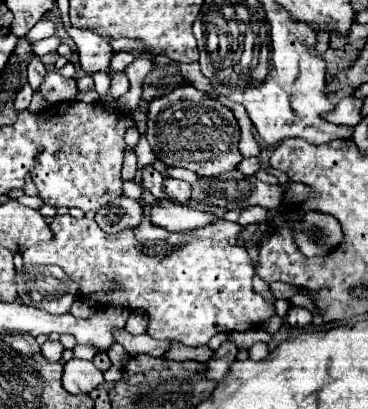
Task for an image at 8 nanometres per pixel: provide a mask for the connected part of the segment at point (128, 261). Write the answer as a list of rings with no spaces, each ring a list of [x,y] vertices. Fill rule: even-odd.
[[[55,215],[53,217],[53,223],[51,223],[51,231],[53,231],[53,241],[49,241],[49,243],[39,243],[39,245],[31,245],[29,249],[25,249],[23,251],[23,263],[25,265],[59,265],[65,273],[67,273],[67,277],[71,279],[71,281],[75,281],[77,283],[77,287],[79,287],[79,295],[83,297],[83,299],[89,299],[93,305],[97,305],[97,307],[101,307],[101,305],[121,305],[121,307],[125,307],[125,309],[129,309],[129,311],[141,311],[141,313],[145,313],[147,315],[147,319],[149,319],[149,335],[153,337],[153,339],[171,339],[171,341],[179,341],[179,343],[183,343],[183,345],[189,345],[189,347],[203,347],[203,345],[207,345],[207,341],[215,335],[215,333],[227,333],[227,331],[249,331],[249,329],[257,329],[263,321],[267,321],[269,317],[273,317],[275,315],[275,305],[273,303],[269,303],[267,299],[263,299],[257,291],[253,291],[253,285],[251,285],[251,279],[253,279],[253,265],[251,265],[251,259],[249,259],[249,255],[247,255],[247,251],[243,249],[243,247],[231,247],[227,241],[215,241],[215,239],[199,239],[199,237],[191,237],[189,239],[189,231],[167,231],[169,235],[167,235],[167,239],[165,239],[165,243],[169,245],[169,249],[165,251],[165,253],[161,253],[161,255],[149,255],[149,253],[145,253],[143,249],[141,249],[141,241],[135,237],[135,229],[137,227],[125,227],[125,229],[121,229],[117,235],[115,235],[115,239],[109,239],[109,235],[95,223],[95,219],[87,219],[87,217],[83,217],[83,219],[73,219],[71,215]]]

